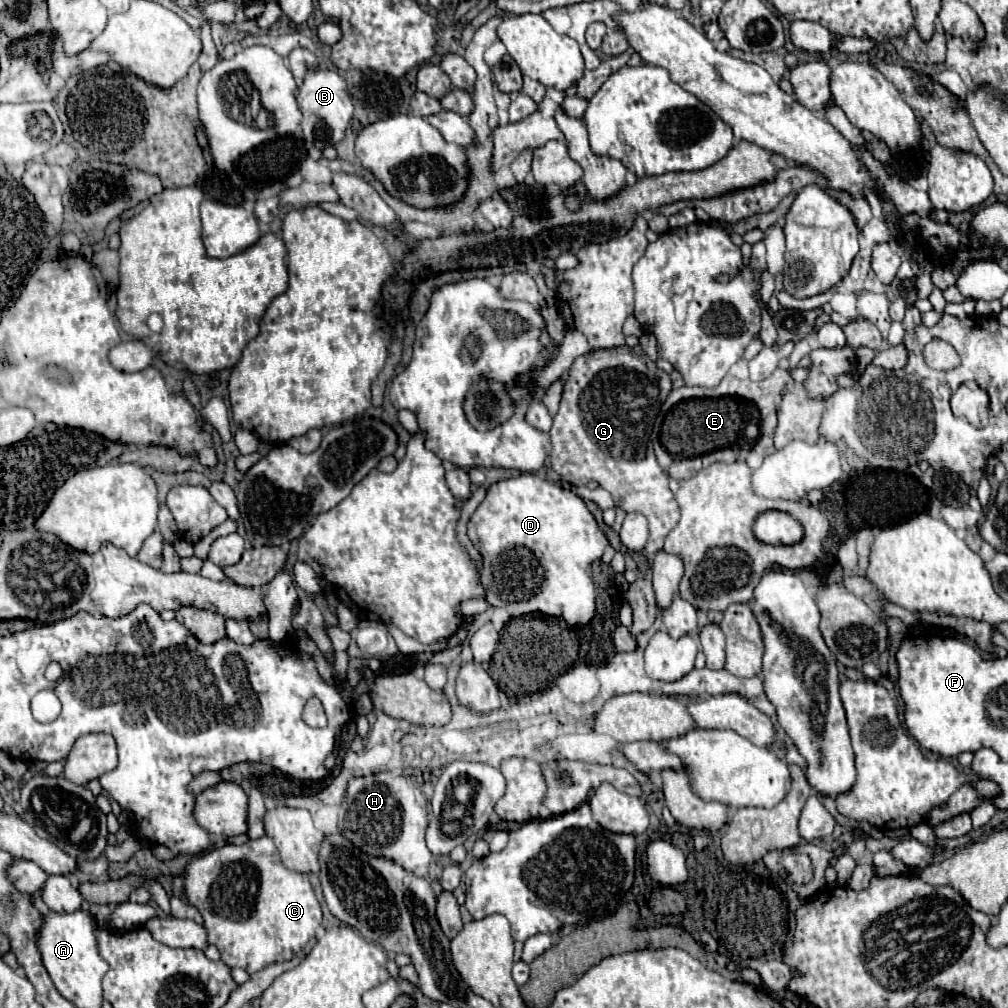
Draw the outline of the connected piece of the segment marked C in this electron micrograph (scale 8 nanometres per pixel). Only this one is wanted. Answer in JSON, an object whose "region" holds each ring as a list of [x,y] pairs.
{"region":[[[269,836],[249,840],[241,846],[225,844],[221,848],[211,848],[195,856],[185,866],[183,892],[189,904],[201,912],[209,944],[217,946],[221,960],[229,968],[243,968],[249,974],[255,974],[257,970],[263,970],[273,962],[287,962],[289,958],[297,956],[305,948],[305,944],[315,938],[315,932],[321,924],[321,906],[313,894],[309,876],[283,866]]]}

